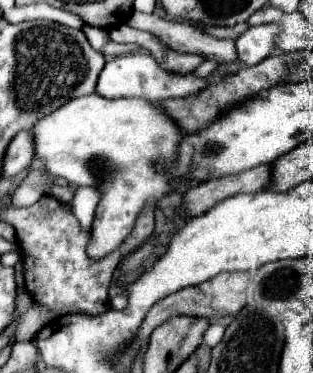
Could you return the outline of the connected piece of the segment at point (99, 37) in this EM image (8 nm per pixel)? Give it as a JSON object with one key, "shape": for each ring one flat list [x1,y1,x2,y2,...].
{"shape":[[85,24,85,26,83,26,83,32,85,32,85,36,89,38,89,44,93,44,95,50,101,50,101,48,105,46,105,42,109,40,107,30,97,28,97,26,89,26,89,24]]}

